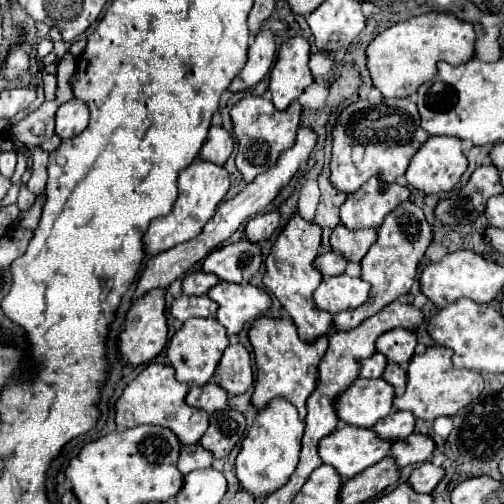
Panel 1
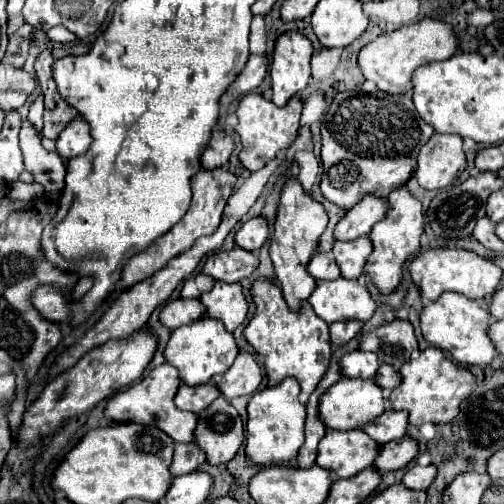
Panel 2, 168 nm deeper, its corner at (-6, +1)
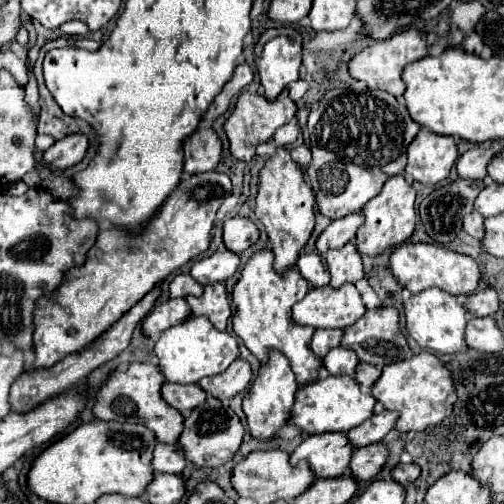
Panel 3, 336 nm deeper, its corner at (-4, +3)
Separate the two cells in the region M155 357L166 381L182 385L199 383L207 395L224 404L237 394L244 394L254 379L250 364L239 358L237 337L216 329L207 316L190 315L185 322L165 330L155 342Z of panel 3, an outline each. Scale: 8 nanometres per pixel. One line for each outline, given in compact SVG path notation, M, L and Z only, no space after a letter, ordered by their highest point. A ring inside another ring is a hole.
M207 316L190 317L172 328L168 328L155 342L156 365L161 368L166 381L182 385L199 383L201 378L222 374L239 357L237 337L220 331L211 324Z
M238 357L222 374L201 378L199 386L206 391L207 395L212 395L226 404L237 394L244 394L253 379L250 364Z

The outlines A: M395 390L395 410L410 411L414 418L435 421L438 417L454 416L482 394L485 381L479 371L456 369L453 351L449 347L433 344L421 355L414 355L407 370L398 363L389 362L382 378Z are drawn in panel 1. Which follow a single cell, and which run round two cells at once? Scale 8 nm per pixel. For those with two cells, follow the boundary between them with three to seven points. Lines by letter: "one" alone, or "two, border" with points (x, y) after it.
A: two, border (407, 370), (404, 390), (401, 395), (395, 396)

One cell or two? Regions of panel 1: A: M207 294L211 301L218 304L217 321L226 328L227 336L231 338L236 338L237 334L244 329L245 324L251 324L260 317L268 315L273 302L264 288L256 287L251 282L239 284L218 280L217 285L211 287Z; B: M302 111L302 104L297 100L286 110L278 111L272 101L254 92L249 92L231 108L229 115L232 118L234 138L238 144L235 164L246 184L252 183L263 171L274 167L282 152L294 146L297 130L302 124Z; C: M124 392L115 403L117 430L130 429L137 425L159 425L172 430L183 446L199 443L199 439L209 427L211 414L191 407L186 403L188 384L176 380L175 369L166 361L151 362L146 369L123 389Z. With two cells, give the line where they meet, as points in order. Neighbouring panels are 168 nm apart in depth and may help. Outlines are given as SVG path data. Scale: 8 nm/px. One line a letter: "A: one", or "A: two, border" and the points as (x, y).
A: one
B: one
C: one

